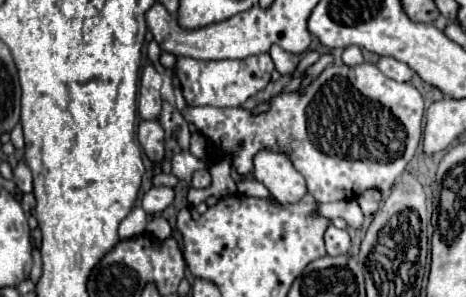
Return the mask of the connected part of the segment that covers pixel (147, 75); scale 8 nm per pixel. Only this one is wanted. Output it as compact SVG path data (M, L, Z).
M146 65L140 77L140 97L138 97L138 113L142 119L158 117L158 111L162 107L160 87L162 87L160 73L152 65Z

